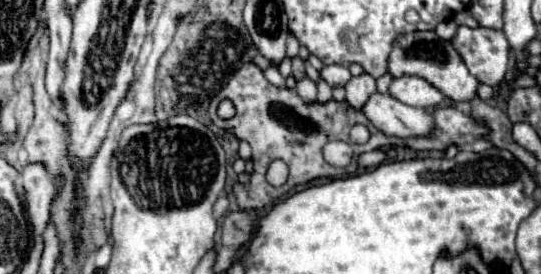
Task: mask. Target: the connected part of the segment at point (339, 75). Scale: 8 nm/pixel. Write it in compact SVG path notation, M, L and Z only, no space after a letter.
M327 65L323 71L321 71L321 77L327 81L329 87L337 87L337 85L345 85L351 75L349 75L349 69L347 67L341 67L341 65Z

